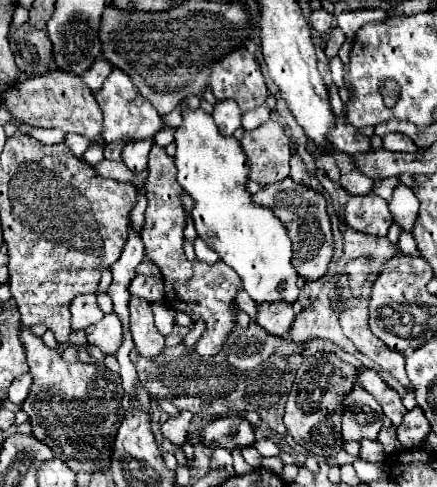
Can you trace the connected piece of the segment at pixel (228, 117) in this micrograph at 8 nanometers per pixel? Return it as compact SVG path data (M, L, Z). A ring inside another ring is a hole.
M226 99L226 101L218 101L214 105L214 113L212 113L218 131L222 135L232 135L238 127L240 127L240 117L242 111L238 107L238 103L234 103L234 99Z

